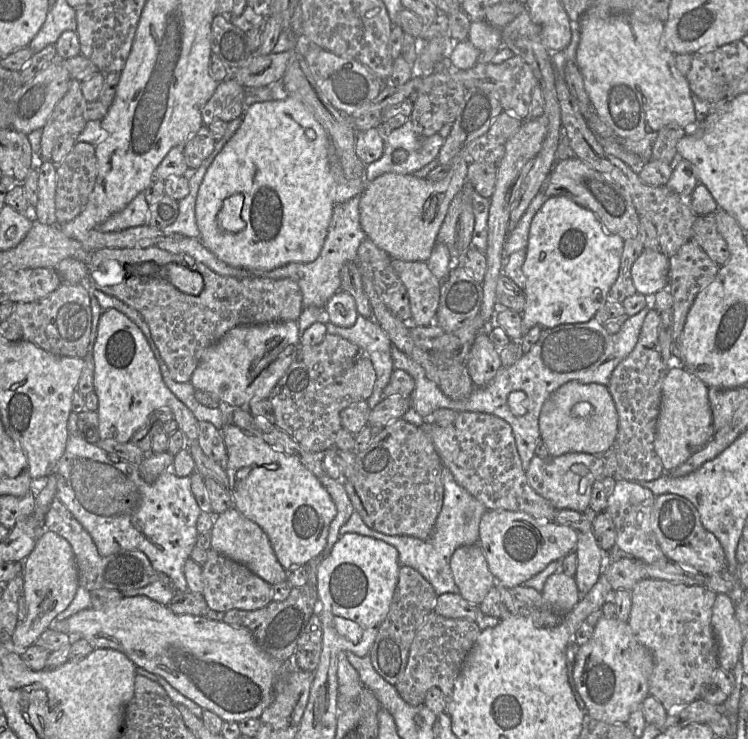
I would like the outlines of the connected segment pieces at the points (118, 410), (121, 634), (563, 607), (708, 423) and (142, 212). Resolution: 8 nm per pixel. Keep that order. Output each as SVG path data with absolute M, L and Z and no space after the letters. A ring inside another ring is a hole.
M112 308L104 311L99 319L97 338L93 348L94 392L98 396L98 418L100 440L114 440L119 443L130 442L134 433L146 422L158 408L167 406L172 410L186 441L198 439L199 421L193 413L168 389L163 381L159 364L141 329L126 315Z
M146 596L122 597L103 608L87 608L69 618L55 622L51 628L71 637L82 637L94 648L111 648L124 653L136 666L163 677L173 688L202 709L210 710L223 721L240 722L258 718L270 705L273 685L282 673L298 668L293 657L281 661L262 651L251 632L241 626L231 626L223 621L205 616L175 614L166 605Z
M561 571L547 578L541 593L547 605L563 616L571 612L579 602L579 591L574 577Z
M669 368L662 383L660 411L656 423L654 448L664 472L684 463L714 435L708 387L684 368Z
M140 192L123 210L113 214L101 225L101 232L117 232L127 228L139 227L148 224L149 204L145 193Z

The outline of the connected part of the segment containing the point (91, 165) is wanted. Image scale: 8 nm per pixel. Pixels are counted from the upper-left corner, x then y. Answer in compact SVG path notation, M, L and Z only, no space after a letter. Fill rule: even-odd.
M76 143L56 167L55 208L57 225L74 220L86 206L97 178L95 146Z

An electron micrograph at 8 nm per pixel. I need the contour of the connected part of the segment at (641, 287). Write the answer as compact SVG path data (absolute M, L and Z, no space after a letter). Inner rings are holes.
M644 249L631 268L636 292L651 296L668 286L669 258L660 250Z

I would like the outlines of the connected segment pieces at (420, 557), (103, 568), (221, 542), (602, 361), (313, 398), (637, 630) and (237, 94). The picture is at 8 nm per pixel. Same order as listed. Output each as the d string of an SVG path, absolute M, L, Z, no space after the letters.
M443 464L442 480L444 486L443 504L430 538L421 540L412 536L383 534L369 528L355 510L348 521L340 528L339 537L346 533L357 533L382 540L397 549L400 564L410 566L418 571L432 585L437 596L443 593L460 594L452 575L450 559L458 547L479 544L479 524L487 509L455 481L451 471Z
M56 498L46 514L45 530L55 532L70 543L77 563L79 586L89 592L101 588L123 592L142 588L158 579L158 572L140 550L122 551L108 556L100 555L90 534Z
M235 507L216 515L210 534L210 548L217 553L245 565L270 585L286 580L286 571L277 560L265 532L258 524L246 518Z
M649 308L629 316L619 332L609 334L595 317L588 322L562 324L554 328L542 329L541 335L528 353L510 367L500 367L495 377L484 387L474 389L469 397L454 400L446 396L439 387L426 376L424 368L392 345L391 356L394 369L410 374L415 387L410 395L413 409L422 417L429 416L439 408L455 412L469 411L492 414L502 418L512 428L516 448L526 471L535 455L535 447L540 437L539 416L547 398L563 384L576 380L581 383L609 383L617 365L634 349L640 336L644 319Z
M327 333L321 343L298 345L295 356L284 375L268 395L275 415L275 426L285 431L305 450L323 453L335 447L335 439L342 428L341 411L357 401L366 401L372 394L376 372L369 355L359 346L336 334Z
M645 578L631 589L631 610L627 623L635 639L645 646L654 660L649 677L649 696L656 698L667 711L677 710L697 698L703 684L718 664L718 647L711 624L712 607L717 593L705 586L672 583L667 580Z
M231 76L219 82L214 94L202 108L203 124L208 127L215 120L230 122L242 117L245 111L244 90Z

